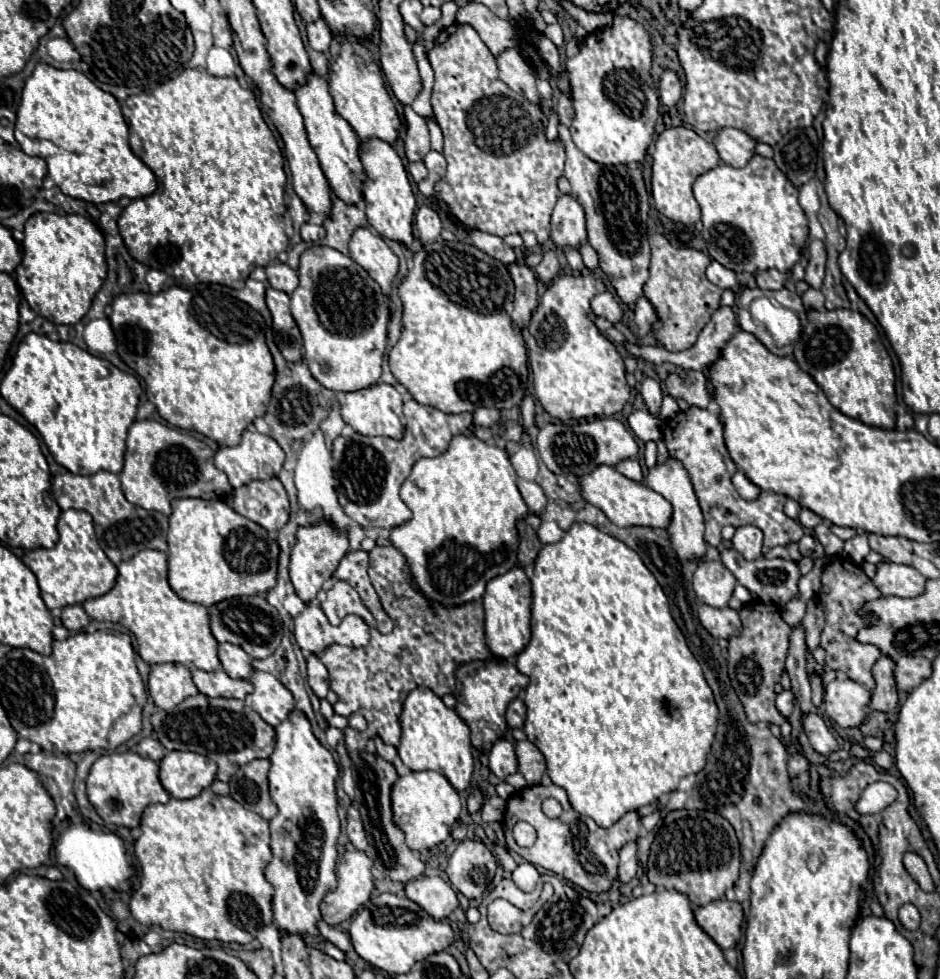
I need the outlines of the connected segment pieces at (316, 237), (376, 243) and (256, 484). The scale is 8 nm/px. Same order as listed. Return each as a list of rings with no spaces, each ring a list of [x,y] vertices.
[[[307,222],[307,224],[303,224],[303,228],[301,228],[301,238],[303,238],[307,244],[321,242],[321,240],[325,238],[325,228],[319,226],[319,224]]]
[[[359,228],[349,242],[349,256],[365,268],[365,272],[381,286],[389,300],[391,284],[397,276],[397,256],[389,250],[379,234],[367,228]]]
[[[279,478],[253,480],[237,488],[233,508],[269,532],[283,528],[289,520],[289,500]]]

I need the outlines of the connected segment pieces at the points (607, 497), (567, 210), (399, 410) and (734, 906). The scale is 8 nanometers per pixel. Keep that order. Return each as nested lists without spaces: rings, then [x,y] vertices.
[[[597,468],[597,472],[581,478],[581,494],[587,502],[601,508],[605,516],[617,526],[647,526],[647,528],[661,528],[667,530],[671,524],[673,508],[671,504],[649,486],[633,482],[621,476],[615,468]]]
[[[571,194],[559,196],[551,216],[551,238],[559,248],[563,248],[565,244],[577,248],[587,240],[585,212],[575,196]]]
[[[375,384],[373,388],[361,390],[361,392],[347,392],[345,404],[341,406],[341,416],[345,424],[349,424],[355,432],[363,436],[383,436],[383,438],[393,438],[401,440],[405,432],[405,416],[403,416],[403,400],[401,394],[389,386],[389,384]]]
[[[717,900],[707,906],[695,908],[697,924],[723,948],[731,948],[741,938],[743,910],[739,902]]]

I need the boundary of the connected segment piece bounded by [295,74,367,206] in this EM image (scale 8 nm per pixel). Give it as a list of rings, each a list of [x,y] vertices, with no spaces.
[[[311,74],[307,84],[301,86],[295,92],[295,96],[297,96],[299,112],[305,118],[305,130],[307,130],[311,148],[315,150],[315,154],[321,162],[321,170],[327,176],[335,196],[339,200],[343,200],[345,204],[361,206],[363,204],[363,184],[367,180],[367,174],[365,174],[365,168],[359,158],[359,138],[353,132],[353,128],[349,126],[349,122],[345,122],[337,114],[337,110],[333,106],[333,98],[329,94],[329,84],[321,76]]]

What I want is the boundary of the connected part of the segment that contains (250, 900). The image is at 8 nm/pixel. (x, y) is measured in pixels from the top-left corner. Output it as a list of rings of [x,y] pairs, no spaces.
[[[211,788],[203,790],[199,796],[189,798],[189,800],[177,800],[171,798],[167,804],[153,804],[147,806],[143,816],[141,816],[141,830],[143,834],[135,842],[135,856],[141,866],[141,884],[139,888],[131,894],[131,914],[141,922],[141,924],[157,924],[163,930],[173,930],[173,932],[185,932],[201,940],[219,940],[219,942],[237,942],[237,944],[249,944],[257,932],[271,922],[271,898],[273,898],[273,886],[265,880],[263,868],[271,862],[271,848],[269,848],[269,822],[255,812],[245,810],[239,802],[235,802],[231,796],[221,796],[215,794]]]

